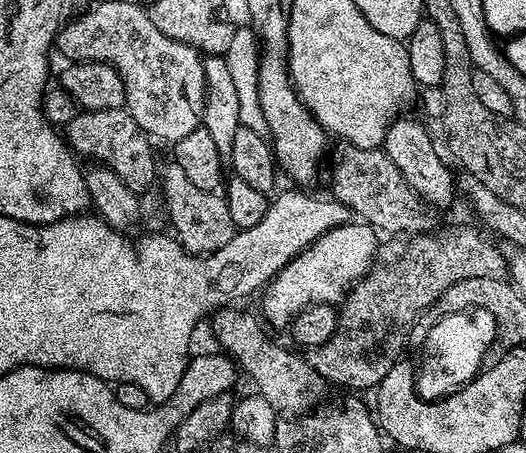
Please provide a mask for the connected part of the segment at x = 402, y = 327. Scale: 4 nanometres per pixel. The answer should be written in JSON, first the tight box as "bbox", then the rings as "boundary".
{"bbox":[306,226,509,392],"boundary":[[[464,226],[461,230],[448,230],[441,238],[435,238],[435,233],[425,232],[415,236],[392,236],[388,243],[379,247],[364,280],[352,289],[352,293],[344,299],[338,310],[338,325],[330,340],[321,346],[311,347],[306,357],[317,372],[324,377],[324,381],[333,387],[345,386],[348,392],[375,391],[380,382],[394,368],[396,362],[401,361],[404,345],[416,326],[423,310],[443,299],[444,293],[461,280],[471,278],[508,278],[509,261],[505,251],[499,250],[493,239],[483,229],[475,230],[472,226]]]}

